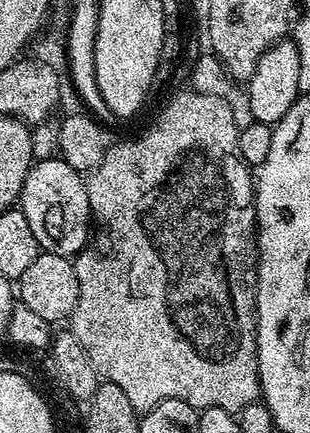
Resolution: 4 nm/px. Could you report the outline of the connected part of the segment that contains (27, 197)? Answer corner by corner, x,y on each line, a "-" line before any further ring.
59,156
34,161
21,189
19,209
27,216
31,232
44,253
72,259
89,242
91,215
85,178

